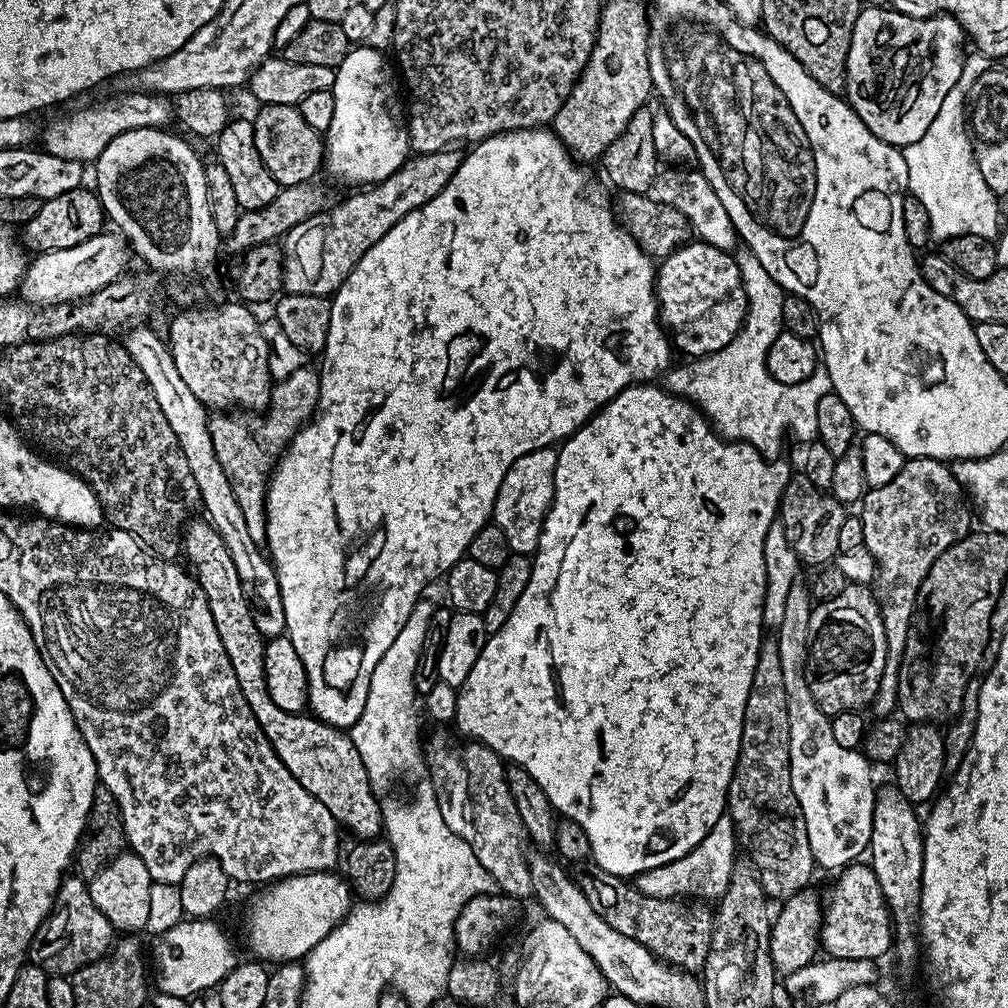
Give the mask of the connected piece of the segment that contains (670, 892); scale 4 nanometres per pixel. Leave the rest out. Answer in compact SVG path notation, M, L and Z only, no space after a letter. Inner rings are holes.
M722 815L718 822L702 838L702 842L690 854L670 862L666 866L658 866L654 870L646 870L635 877L636 888L642 894L650 894L650 898L704 898L700 896L723 896L726 886L730 882L730 870L738 859L738 837L732 819L728 815ZM737 848L737 852L736 852ZM692 895L692 896L688 896ZM688 896L688 897L684 897Z

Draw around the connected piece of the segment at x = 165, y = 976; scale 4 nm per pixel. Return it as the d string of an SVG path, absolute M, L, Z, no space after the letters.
M185 918L183 920L179 920L174 926L170 926L170 930L166 930L165 932L159 933L155 937L156 945L152 948L152 958L150 954L150 960L156 963L156 980L154 976L154 984L156 984L161 993L166 995L176 995L178 998L182 998L184 1000L188 1000L189 998L199 997L201 994L207 993L209 990L215 989L222 981L224 981L228 975L230 974L230 970L235 968L238 963L238 957L236 957L236 948L232 945L232 940L227 936L226 933L223 932L222 929L216 925L217 921L212 918Z

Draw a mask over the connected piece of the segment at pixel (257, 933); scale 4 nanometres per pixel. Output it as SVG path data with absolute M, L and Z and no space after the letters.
M304 872L301 876L286 876L283 880L271 881L267 886L261 887L260 892L248 904L244 912L244 936L248 939L248 948L253 952L255 959L260 962L300 962L304 957L344 921L346 913L353 907L354 893L349 881L343 875L336 876L331 872Z

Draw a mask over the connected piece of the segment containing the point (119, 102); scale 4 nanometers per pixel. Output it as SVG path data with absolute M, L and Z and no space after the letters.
M128 90L125 96L112 96L109 100L104 100L101 104L88 104L85 108L76 108L69 116L60 116L57 120L52 120L48 124L48 129L44 132L43 151L54 154L58 158L70 158L81 162L95 162L102 150L118 138L118 134L138 130L139 128L164 128L167 120L173 119L173 101L163 98L158 94L149 94L139 90Z

